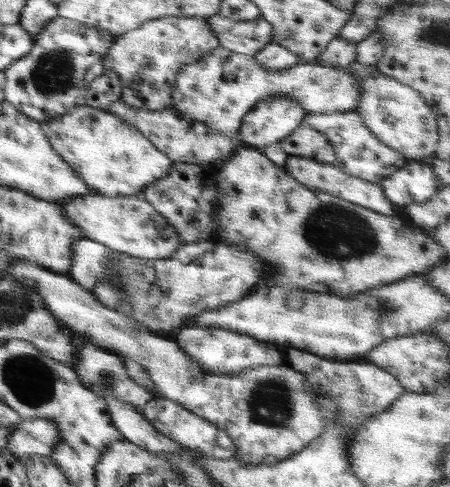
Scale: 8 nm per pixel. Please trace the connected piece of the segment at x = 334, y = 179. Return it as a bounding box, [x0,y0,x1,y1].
[285,156,399,216]

